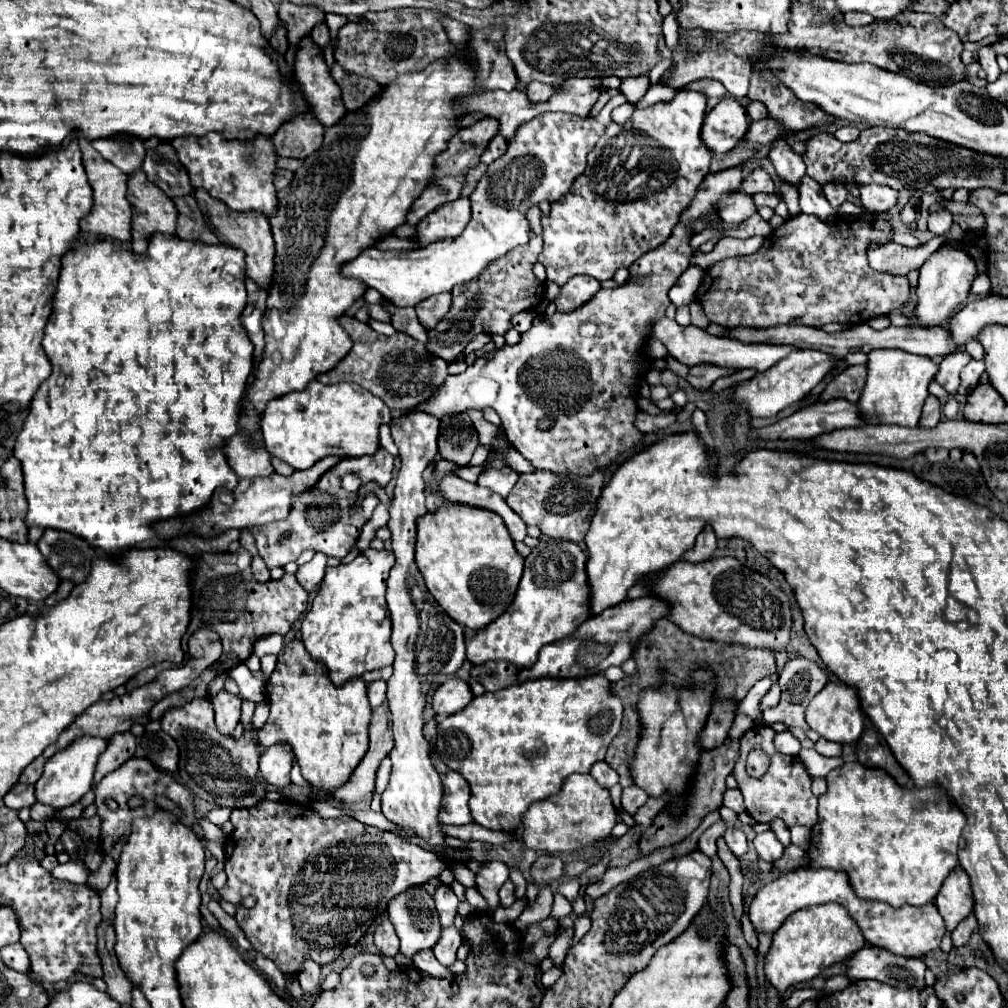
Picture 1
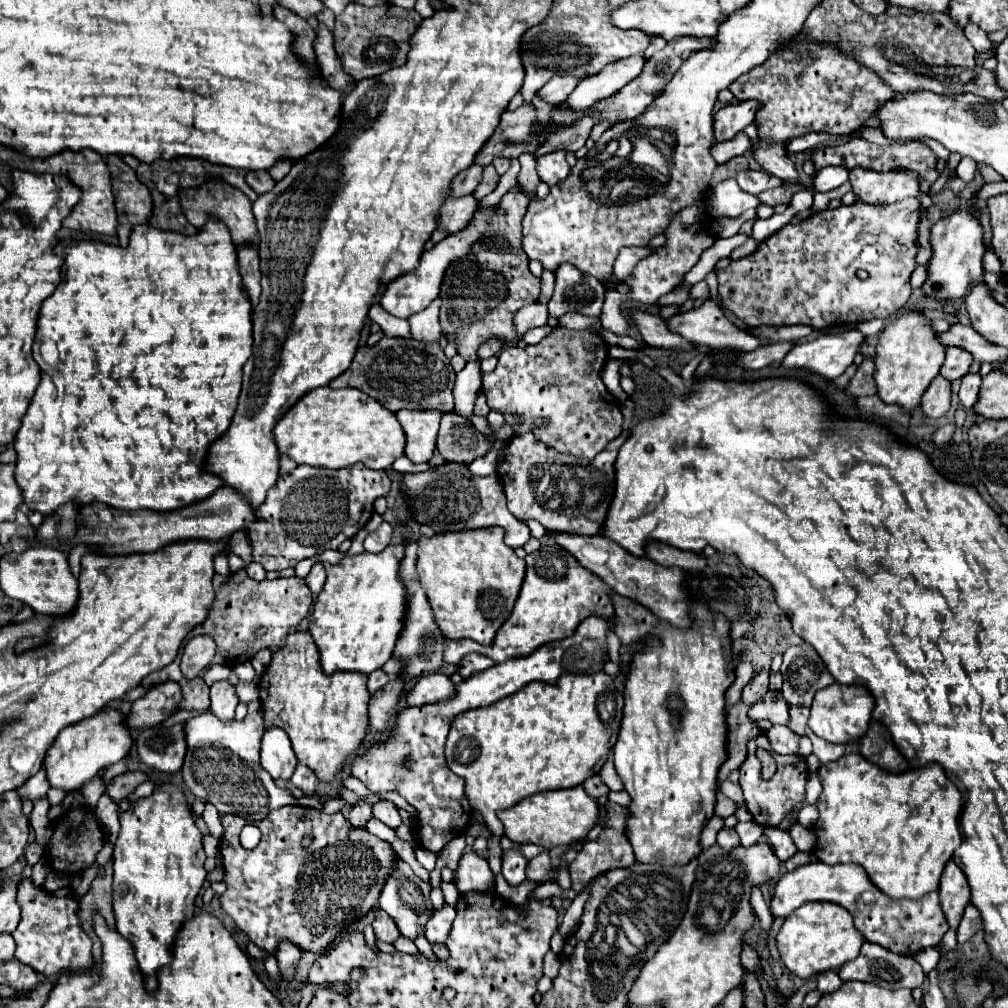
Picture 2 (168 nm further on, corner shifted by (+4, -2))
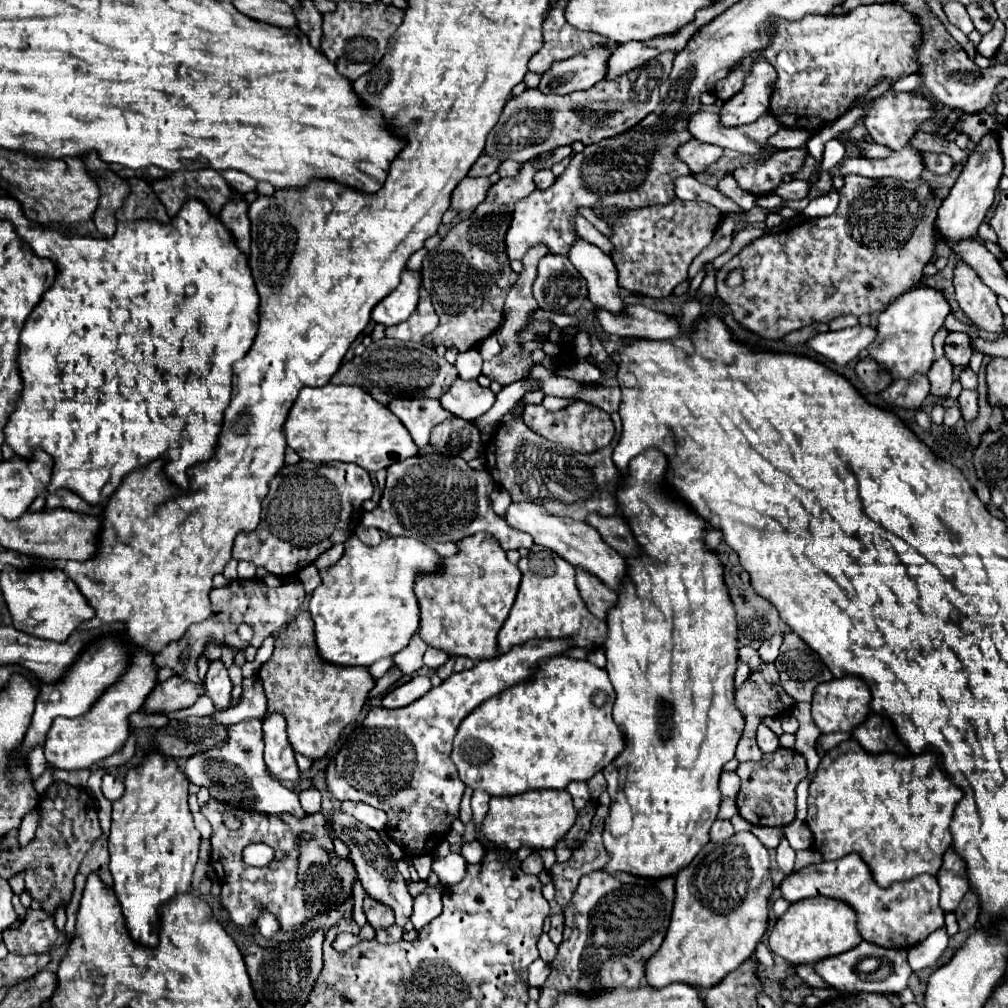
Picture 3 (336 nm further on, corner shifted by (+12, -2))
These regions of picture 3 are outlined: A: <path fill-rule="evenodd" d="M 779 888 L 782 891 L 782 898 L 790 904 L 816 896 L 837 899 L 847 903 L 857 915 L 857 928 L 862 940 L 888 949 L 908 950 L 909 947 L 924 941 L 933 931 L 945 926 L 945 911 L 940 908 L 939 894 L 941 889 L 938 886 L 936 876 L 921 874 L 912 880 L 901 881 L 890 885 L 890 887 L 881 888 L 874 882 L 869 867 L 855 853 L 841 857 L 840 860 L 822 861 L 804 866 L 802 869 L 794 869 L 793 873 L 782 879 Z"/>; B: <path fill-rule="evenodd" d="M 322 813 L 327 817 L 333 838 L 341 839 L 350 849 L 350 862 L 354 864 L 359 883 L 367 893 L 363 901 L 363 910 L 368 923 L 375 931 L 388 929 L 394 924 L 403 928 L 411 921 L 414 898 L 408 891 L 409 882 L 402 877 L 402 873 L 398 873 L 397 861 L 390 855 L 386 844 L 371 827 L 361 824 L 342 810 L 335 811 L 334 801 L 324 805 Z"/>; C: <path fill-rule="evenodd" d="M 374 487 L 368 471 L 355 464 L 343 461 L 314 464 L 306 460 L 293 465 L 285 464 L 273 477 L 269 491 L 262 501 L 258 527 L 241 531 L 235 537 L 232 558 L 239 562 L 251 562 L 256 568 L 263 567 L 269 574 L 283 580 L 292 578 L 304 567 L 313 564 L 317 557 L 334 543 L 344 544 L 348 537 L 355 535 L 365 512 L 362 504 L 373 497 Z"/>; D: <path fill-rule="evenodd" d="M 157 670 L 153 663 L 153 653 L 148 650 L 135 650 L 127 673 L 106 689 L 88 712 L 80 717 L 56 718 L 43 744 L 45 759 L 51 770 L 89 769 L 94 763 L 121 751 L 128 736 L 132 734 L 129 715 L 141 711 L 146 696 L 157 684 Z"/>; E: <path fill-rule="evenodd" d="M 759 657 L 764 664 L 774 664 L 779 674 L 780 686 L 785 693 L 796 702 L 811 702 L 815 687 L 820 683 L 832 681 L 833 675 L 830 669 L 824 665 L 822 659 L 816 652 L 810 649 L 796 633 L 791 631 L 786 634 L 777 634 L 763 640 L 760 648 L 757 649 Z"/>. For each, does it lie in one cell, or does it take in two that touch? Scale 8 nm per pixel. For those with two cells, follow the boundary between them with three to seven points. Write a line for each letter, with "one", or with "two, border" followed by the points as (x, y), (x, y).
A: one
B: two, border (367, 893), (391, 910), (395, 923)
C: one
D: one
E: two, border (783, 634), (778, 654), (773, 663)

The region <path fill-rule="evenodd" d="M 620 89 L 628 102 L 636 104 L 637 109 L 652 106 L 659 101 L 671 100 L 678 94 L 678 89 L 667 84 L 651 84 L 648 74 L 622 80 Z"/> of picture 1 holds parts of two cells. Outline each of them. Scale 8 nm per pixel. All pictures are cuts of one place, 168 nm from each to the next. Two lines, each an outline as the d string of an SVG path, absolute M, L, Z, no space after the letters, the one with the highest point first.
M639 75L635 78L626 78L622 80L622 85L620 87L621 93L627 97L628 102L635 104L645 97L645 93L648 92L651 83L649 80L649 75Z
M655 83L651 84L650 88L648 88L648 92L645 93L645 97L639 99L635 104L637 109L643 109L645 107L652 106L655 103L659 103L659 101L671 100L674 98L675 94L678 94L678 89L667 86L667 84Z

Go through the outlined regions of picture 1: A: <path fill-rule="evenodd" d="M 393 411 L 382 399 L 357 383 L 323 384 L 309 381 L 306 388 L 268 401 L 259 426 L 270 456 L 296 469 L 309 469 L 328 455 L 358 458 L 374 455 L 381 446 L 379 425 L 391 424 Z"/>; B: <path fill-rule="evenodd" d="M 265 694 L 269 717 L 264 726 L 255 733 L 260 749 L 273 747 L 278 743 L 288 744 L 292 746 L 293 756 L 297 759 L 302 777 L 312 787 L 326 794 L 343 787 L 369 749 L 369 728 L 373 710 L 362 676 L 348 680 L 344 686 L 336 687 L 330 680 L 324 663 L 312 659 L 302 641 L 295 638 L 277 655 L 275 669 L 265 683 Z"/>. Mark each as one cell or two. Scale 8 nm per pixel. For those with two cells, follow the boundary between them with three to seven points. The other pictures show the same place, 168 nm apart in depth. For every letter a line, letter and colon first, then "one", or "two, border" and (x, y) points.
A: one
B: one

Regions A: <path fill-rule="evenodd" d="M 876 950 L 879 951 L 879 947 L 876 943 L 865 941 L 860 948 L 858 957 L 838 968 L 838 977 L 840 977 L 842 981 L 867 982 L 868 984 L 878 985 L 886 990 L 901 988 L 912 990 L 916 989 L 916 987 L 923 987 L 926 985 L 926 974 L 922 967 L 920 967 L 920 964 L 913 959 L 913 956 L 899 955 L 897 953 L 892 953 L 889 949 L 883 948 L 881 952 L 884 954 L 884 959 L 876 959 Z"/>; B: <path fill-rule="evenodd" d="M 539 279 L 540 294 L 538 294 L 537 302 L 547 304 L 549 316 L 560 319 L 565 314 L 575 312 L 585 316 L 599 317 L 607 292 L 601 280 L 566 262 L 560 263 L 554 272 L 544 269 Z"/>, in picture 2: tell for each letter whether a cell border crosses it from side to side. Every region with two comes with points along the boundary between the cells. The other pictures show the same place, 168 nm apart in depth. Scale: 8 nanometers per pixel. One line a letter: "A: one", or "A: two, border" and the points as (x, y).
A: one
B: two, border (554, 272), (552, 294), (546, 303)

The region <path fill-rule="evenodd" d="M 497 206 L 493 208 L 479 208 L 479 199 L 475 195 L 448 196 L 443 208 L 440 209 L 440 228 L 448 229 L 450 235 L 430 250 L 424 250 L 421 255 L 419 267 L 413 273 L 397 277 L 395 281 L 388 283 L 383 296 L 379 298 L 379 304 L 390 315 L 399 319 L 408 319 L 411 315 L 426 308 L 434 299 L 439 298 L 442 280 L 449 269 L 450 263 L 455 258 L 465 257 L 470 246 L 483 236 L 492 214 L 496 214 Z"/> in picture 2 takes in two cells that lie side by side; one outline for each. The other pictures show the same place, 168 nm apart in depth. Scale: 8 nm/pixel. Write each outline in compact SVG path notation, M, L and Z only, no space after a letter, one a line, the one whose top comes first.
M475 195L448 196L440 209L440 228L448 229L450 234L458 233L469 226L479 208Z
M497 206L493 208L477 208L473 220L467 228L452 233L439 243L436 243L430 250L424 250L421 255L419 267L413 273L405 274L403 277L397 277L395 281L388 283L383 296L379 298L379 304L390 315L399 319L408 319L411 315L418 313L426 308L434 299L439 298L439 291L442 280L449 269L450 263L455 258L465 257L468 254L470 246L478 241L479 236L483 236L492 214L496 214Z

